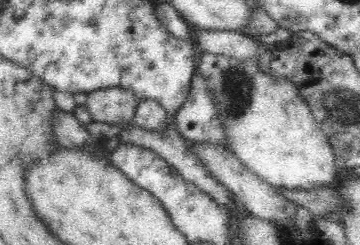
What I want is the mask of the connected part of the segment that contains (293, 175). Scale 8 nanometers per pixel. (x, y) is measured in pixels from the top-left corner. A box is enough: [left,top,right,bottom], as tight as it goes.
[196,52,340,189]

